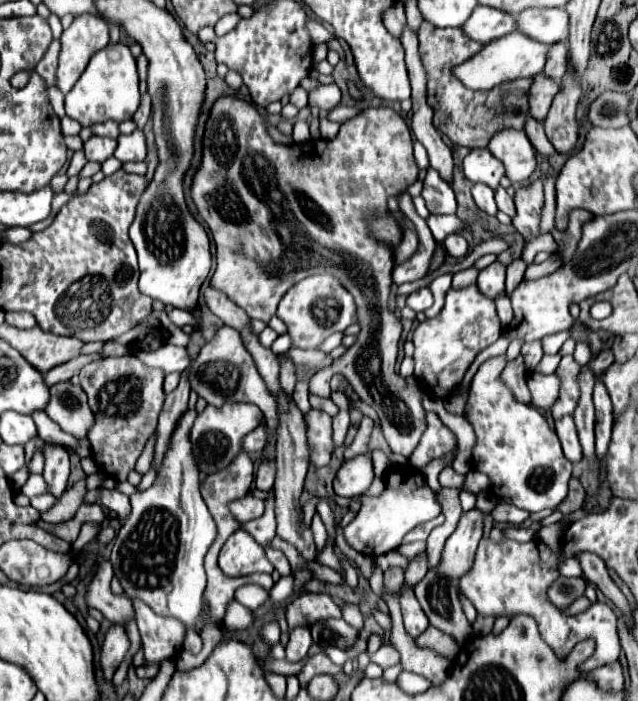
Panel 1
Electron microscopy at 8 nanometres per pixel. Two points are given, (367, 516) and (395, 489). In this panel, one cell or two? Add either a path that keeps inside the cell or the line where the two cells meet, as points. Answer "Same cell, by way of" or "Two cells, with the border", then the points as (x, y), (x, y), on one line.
Same cell, by way of (386, 508)

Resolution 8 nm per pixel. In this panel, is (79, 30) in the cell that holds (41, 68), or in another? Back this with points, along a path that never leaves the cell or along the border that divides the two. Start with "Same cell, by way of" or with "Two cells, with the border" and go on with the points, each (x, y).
Two cells, with the border (55, 85), (55, 74), (57, 71), (59, 54), (61, 49), (61, 43), (59, 42), (59, 40)

